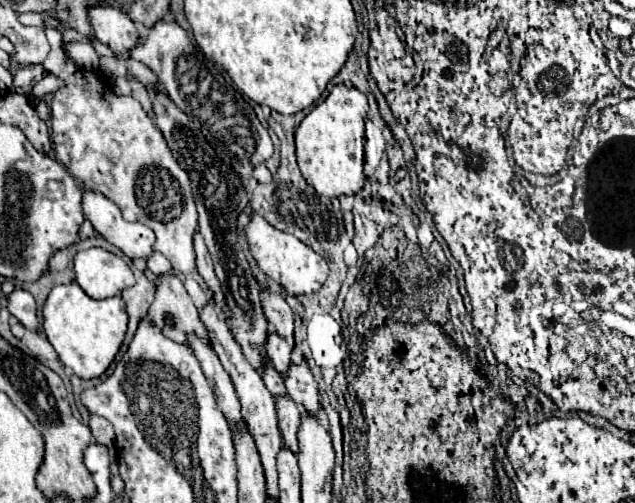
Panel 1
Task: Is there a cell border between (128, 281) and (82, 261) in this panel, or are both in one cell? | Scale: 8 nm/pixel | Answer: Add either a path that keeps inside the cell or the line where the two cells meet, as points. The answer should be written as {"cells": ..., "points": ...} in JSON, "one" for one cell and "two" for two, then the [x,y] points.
{"cells":"one","points":[[103,270]]}

